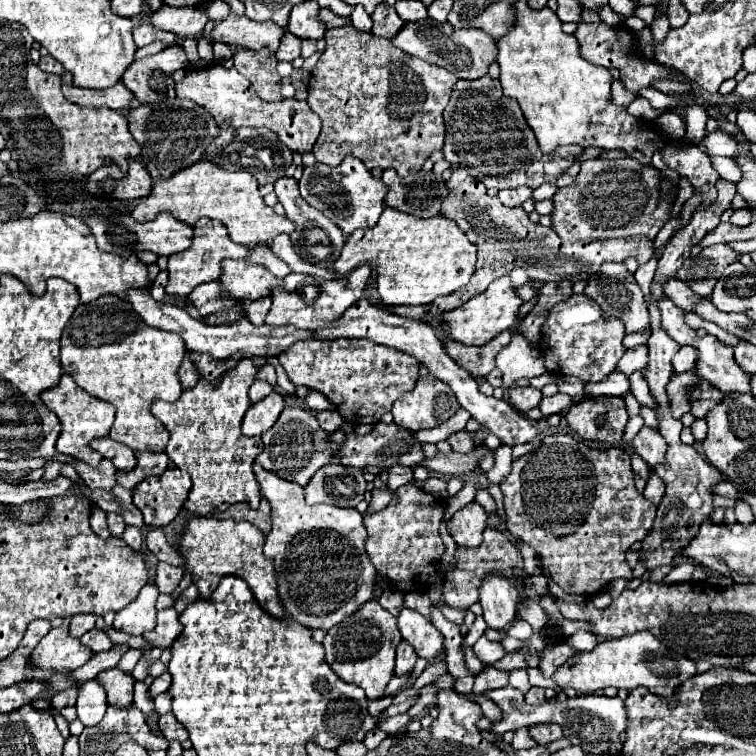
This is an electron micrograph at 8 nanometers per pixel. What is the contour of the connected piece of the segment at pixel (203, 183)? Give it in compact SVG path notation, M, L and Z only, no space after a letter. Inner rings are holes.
M196 161L188 169L174 173L170 179L158 179L152 183L152 193L138 199L138 207L132 209L132 217L138 223L152 221L160 211L168 211L180 221L194 225L198 217L210 217L228 229L234 243L254 245L272 241L280 233L292 233L294 225L286 217L278 217L270 207L264 205L258 191L258 181L248 171L230 173L212 161Z

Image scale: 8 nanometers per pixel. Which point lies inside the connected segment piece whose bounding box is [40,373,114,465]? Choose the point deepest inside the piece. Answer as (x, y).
(83, 417)

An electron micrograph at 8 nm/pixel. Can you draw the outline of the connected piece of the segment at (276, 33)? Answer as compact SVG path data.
M230 13L228 17L216 23L212 31L212 41L222 41L226 45L246 47L256 51L262 47L276 51L284 33L286 33L286 27L280 27L272 21L256 23L246 15Z

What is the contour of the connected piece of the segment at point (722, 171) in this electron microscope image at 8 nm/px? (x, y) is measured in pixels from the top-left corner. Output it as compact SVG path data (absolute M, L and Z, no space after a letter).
M712 157L710 161L712 161L712 167L718 171L718 175L722 179L728 179L728 181L734 181L734 183L740 181L742 171L732 157Z

